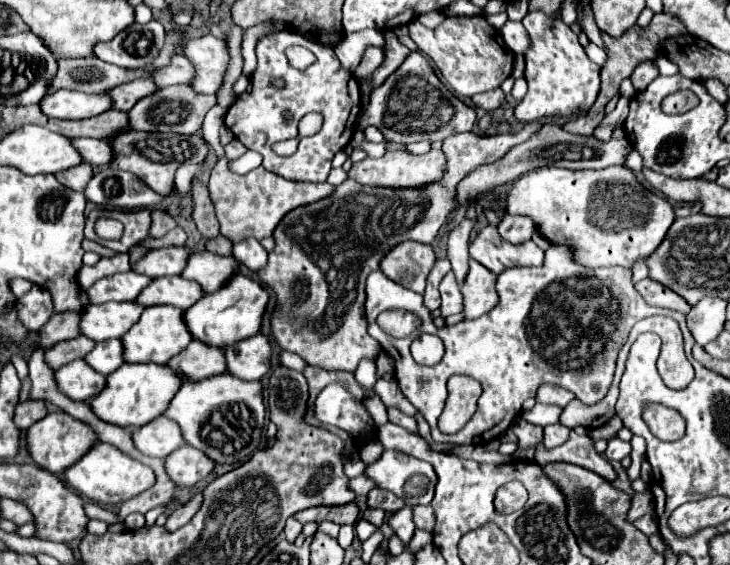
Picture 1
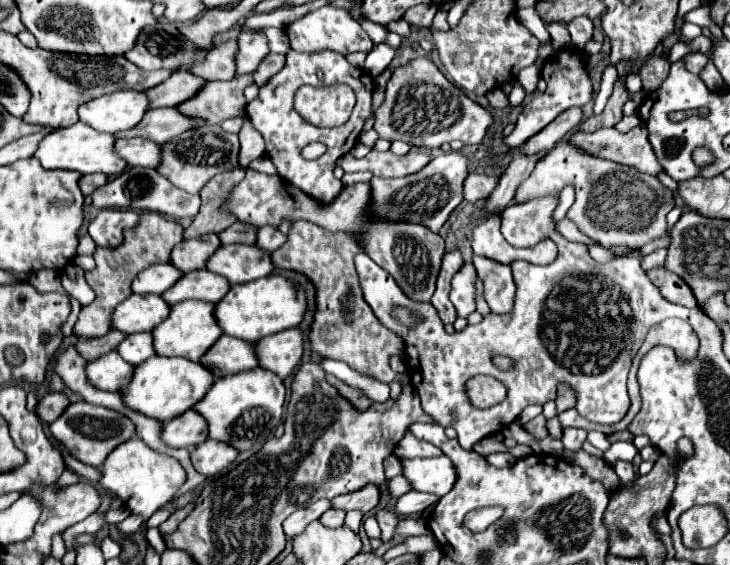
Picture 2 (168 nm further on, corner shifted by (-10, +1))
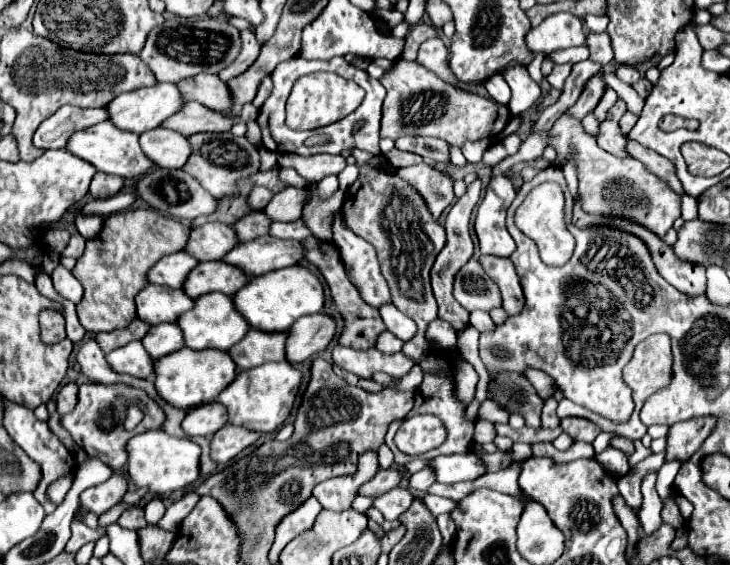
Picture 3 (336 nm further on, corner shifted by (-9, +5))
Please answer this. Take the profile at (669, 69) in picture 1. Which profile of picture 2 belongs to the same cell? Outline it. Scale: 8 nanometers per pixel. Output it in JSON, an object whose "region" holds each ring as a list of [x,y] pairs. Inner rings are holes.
{"region":[[[688,53],[684,57],[686,69],[690,69],[692,73],[700,73],[706,67],[706,55],[704,53]]]}

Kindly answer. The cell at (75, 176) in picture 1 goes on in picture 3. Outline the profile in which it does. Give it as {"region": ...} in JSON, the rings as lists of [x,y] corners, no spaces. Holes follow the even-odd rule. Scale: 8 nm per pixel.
{"region":[[[95,173],[95,177],[91,179],[89,193],[93,195],[93,199],[105,199],[105,197],[113,197],[121,187],[123,187],[121,177],[107,175],[107,173]]]}

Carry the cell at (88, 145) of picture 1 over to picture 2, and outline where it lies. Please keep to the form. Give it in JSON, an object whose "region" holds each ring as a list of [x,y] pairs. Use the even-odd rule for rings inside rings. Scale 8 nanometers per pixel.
{"region":[[[118,139],[116,151],[124,161],[128,161],[130,167],[148,167],[158,169],[160,167],[160,149],[162,145],[148,141],[148,139]]]}

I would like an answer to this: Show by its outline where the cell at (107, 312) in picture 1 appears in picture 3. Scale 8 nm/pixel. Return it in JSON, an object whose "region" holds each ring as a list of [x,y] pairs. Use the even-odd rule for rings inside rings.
{"region":[[[145,285],[137,297],[137,317],[147,325],[173,323],[181,313],[193,307],[193,299],[181,289],[167,289],[161,285]]]}

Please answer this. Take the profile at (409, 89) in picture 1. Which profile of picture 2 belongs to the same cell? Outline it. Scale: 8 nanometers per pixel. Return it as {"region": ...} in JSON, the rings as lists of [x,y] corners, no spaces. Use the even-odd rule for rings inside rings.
{"region":[[[416,57],[402,67],[396,67],[386,87],[386,99],[376,109],[374,129],[380,139],[406,141],[416,147],[436,149],[442,143],[462,141],[476,145],[484,139],[486,131],[494,123],[494,115],[482,105],[468,99],[458,87],[454,87],[428,57]]]}

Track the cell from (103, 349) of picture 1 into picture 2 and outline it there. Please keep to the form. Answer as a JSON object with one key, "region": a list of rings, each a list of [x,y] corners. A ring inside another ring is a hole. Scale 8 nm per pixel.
{"region":[[[136,333],[128,335],[120,345],[118,353],[122,355],[124,361],[132,365],[144,363],[148,357],[152,357],[156,351],[152,351],[152,333]]]}

